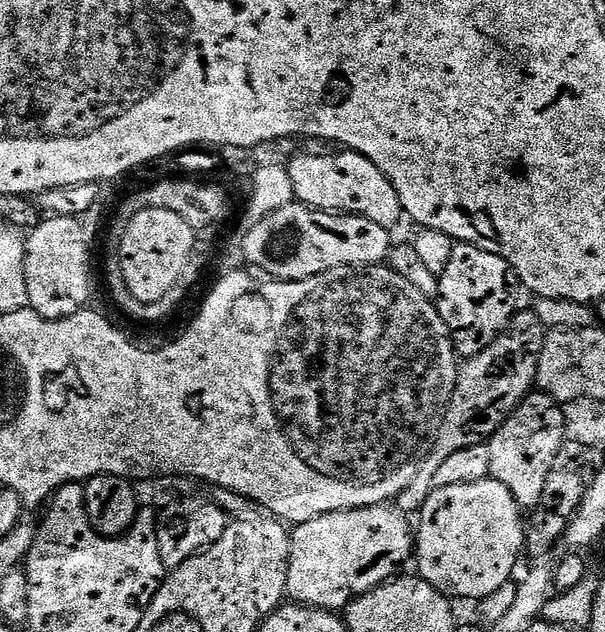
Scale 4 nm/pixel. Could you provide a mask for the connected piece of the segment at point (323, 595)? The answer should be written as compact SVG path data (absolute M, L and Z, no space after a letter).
M377 506L374 508L355 508L345 512L331 512L325 516L314 518L305 524L295 525L290 532L292 538L292 559L288 566L288 579L286 582L286 592L289 597L293 596L295 603L300 606L310 608L323 608L325 610L344 610L352 601L357 600L359 596L364 596L368 592L373 592L381 584L389 583L401 575L400 567L407 560L411 561L414 556L414 528L408 525L408 520L400 512L395 512L392 506Z

